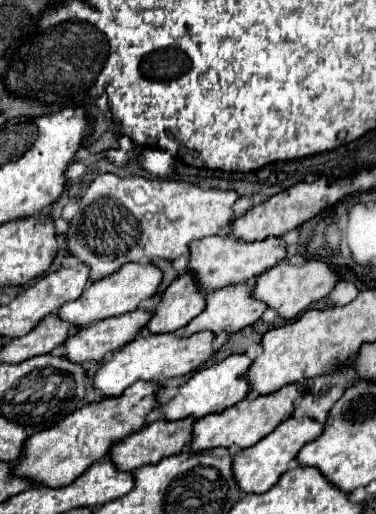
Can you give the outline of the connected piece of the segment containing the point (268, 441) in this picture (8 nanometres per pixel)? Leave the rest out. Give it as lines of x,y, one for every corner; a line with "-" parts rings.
291,416
285,422
281,422
271,434
261,438
255,446
249,446
245,450
239,450
233,456
233,472
235,472
235,482
239,484
239,490
247,494
263,494
271,486
277,484
279,476
287,470
289,460
295,460
297,452
311,440
315,440
323,432
323,424
311,420
309,416

